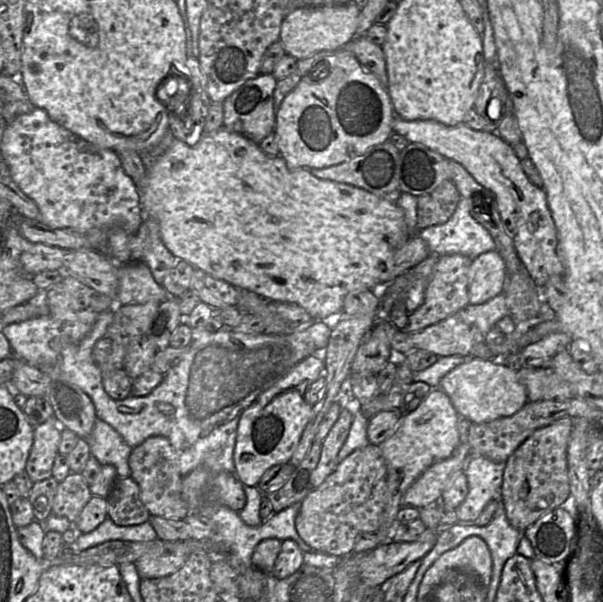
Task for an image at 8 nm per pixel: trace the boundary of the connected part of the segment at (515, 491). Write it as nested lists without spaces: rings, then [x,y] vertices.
[[[565,417],[537,429],[505,462],[500,499],[507,519],[516,529],[524,531],[546,513],[568,504],[567,447],[573,423],[573,419]]]

